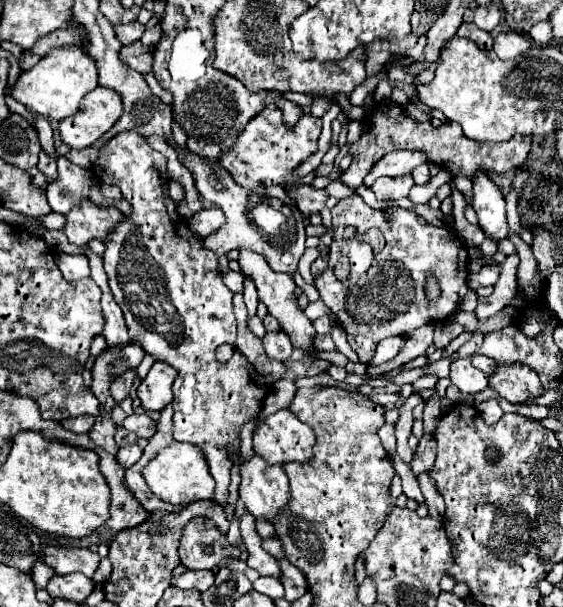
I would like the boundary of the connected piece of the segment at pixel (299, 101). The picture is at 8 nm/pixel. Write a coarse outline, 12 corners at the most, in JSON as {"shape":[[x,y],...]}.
{"shape":[[285,92],[281,96],[301,108],[311,106],[317,98],[303,92]]}

